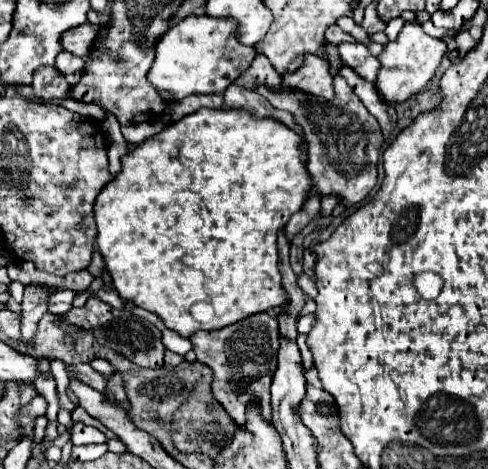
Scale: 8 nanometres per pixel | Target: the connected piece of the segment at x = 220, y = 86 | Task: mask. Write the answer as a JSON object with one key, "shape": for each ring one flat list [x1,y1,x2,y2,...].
{"shape":[[189,14,179,20,157,46,155,62,147,78,157,86,159,94,167,100,179,102,191,94,217,94,221,96,241,72,245,72,253,58,255,48,245,46,237,38,237,22,233,18,211,18,207,14]]}

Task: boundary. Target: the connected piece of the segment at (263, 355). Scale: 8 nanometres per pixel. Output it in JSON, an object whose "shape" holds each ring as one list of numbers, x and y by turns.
{"shape":[[259,312,253,314,241,322,235,322,227,328,221,330,213,330,213,332,199,332,195,336,191,336,193,342,193,352,197,354,197,362,207,364,213,370,213,382,211,382,211,394,215,396,215,400,225,408,225,412,229,414,229,418,235,422,235,426,243,428,245,426,245,410,251,404,259,404,261,416,265,422,273,422,273,412,271,412,271,394,269,394,269,386,275,374,275,366,277,366,277,348,279,348,279,326,277,326,277,318,273,314,267,312]]}

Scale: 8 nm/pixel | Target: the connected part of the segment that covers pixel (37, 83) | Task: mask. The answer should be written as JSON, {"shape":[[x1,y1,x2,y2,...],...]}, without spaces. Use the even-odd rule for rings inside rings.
{"shape":[[47,66,47,68,35,72,31,88,33,88,35,98,39,98,39,100,55,100,55,98,65,98,67,96,69,84,67,84,63,74,59,74,55,68]]}

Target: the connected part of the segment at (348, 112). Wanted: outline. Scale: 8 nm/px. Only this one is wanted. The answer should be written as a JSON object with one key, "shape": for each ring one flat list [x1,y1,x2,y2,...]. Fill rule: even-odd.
{"shape":[[337,76,333,102,323,102,319,98,311,98,309,94,295,94,285,90,271,92,265,86,257,86,257,92,265,94,275,108,295,114,295,122,303,126,309,142,307,170,313,176,313,186,317,192,321,196,337,196,339,202,347,208,363,202,377,182,377,162,383,148,383,134,375,116,367,112,347,82]]}

